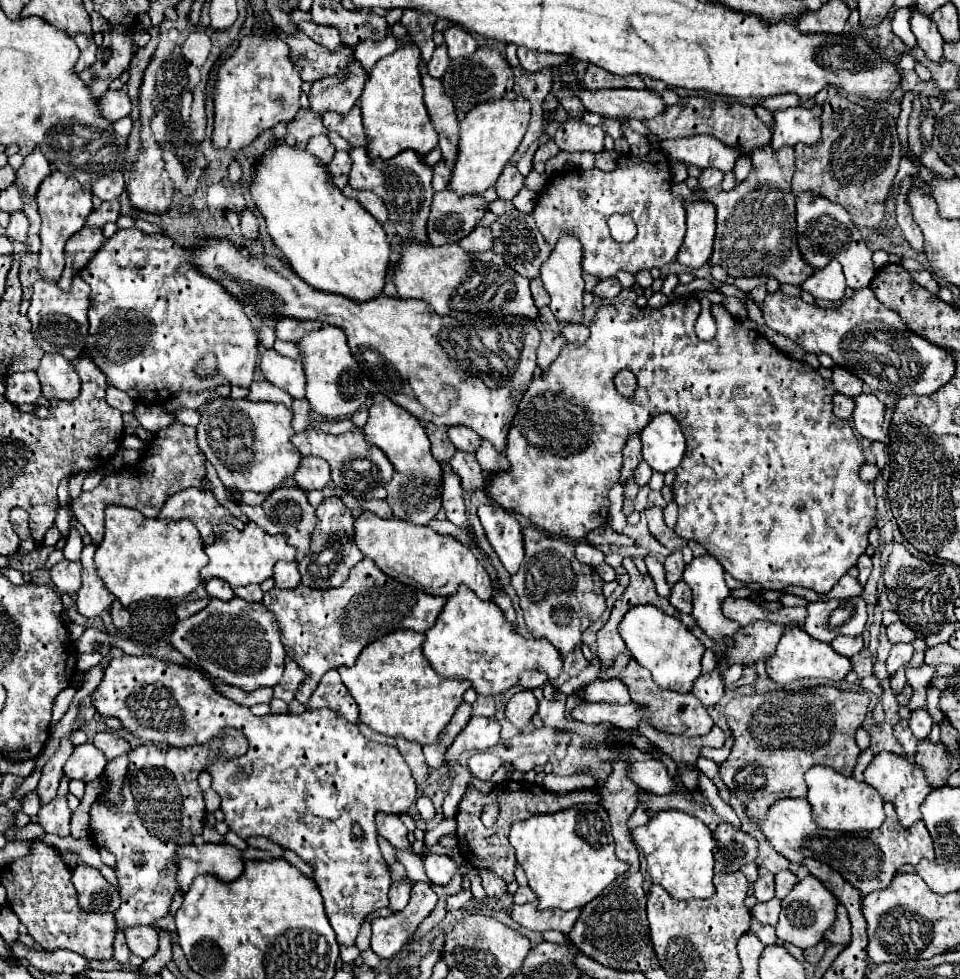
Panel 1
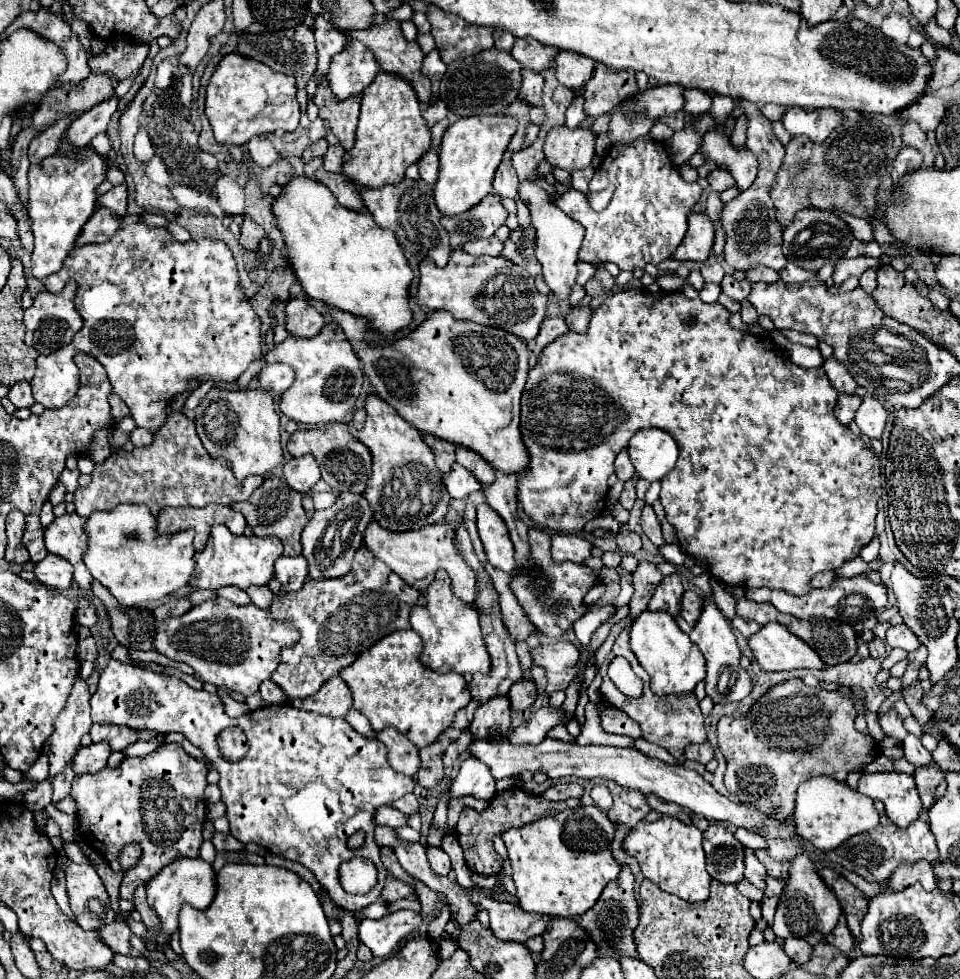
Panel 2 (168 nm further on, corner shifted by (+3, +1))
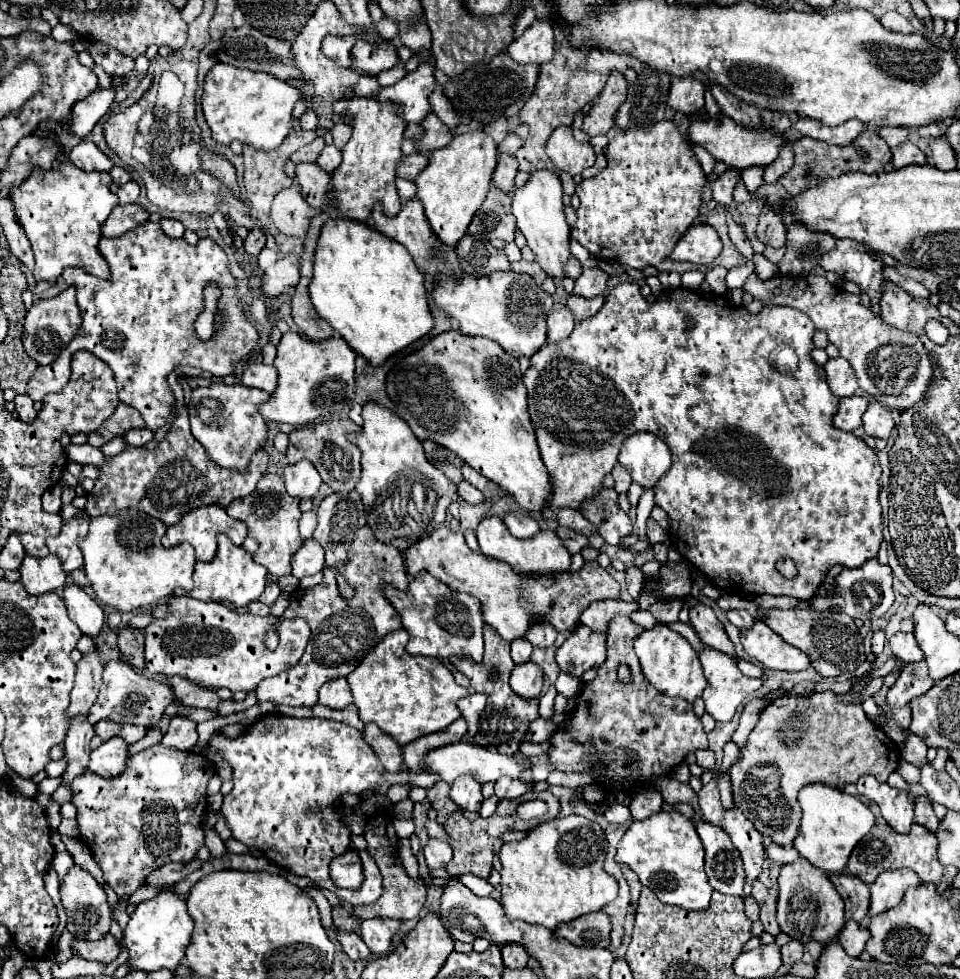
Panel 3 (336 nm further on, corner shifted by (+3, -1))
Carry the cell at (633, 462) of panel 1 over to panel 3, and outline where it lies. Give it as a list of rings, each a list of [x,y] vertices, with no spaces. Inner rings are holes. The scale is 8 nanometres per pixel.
[[[617,464],[611,474],[613,474],[613,478],[615,478],[615,490],[617,490],[619,494],[621,494],[621,492],[627,492],[629,486],[631,486],[631,476],[629,476],[629,472],[627,472],[621,464]]]

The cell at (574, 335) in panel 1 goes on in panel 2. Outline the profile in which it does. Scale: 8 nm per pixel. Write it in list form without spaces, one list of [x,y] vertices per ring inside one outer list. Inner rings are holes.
[[[585,296],[583,304],[579,306],[573,306],[573,310],[567,314],[565,322],[569,326],[571,332],[577,332],[577,334],[583,334],[587,330],[587,324],[589,324],[589,316],[591,316],[591,310],[589,310],[589,302],[591,298]]]

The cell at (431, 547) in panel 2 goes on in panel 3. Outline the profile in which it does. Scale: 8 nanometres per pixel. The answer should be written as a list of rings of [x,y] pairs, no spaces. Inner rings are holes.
[[[447,526],[425,536],[409,550],[405,550],[405,568],[409,576],[429,570],[447,586],[459,592],[477,596],[483,602],[483,620],[493,626],[503,640],[513,642],[525,638],[529,626],[535,622],[549,622],[557,632],[571,630],[579,624],[581,612],[597,600],[619,600],[619,582],[603,570],[597,562],[585,562],[577,572],[555,574],[515,574],[507,562],[495,562],[481,552],[473,552],[461,532],[451,532]]]

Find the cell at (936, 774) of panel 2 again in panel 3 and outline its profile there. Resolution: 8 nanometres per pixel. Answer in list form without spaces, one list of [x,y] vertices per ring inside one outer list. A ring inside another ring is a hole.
[[[925,796],[915,798],[915,822],[925,826],[931,832],[937,832],[937,828],[939,828],[939,820],[937,820],[937,816],[933,812],[931,800],[925,798]]]

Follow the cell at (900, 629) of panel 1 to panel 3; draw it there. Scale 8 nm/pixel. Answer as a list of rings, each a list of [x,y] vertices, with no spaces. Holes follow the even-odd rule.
[[[899,632],[895,636],[889,638],[891,644],[891,652],[893,656],[897,656],[899,660],[903,660],[905,664],[911,662],[921,662],[923,660],[923,652],[919,650],[913,632]]]

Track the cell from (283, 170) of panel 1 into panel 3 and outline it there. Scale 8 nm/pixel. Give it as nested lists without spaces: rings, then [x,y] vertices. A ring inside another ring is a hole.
[[[329,220],[321,228],[313,280],[309,284],[311,302],[319,316],[329,322],[337,334],[371,366],[383,366],[387,358],[405,350],[433,330],[435,320],[427,304],[427,290],[423,282],[425,278],[417,270],[411,254],[399,242],[385,238],[375,228],[353,220]]]

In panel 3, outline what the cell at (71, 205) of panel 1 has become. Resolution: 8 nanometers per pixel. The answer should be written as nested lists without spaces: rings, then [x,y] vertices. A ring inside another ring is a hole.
[[[59,162],[51,170],[35,168],[19,188],[11,190],[15,218],[19,218],[19,226],[23,226],[35,254],[33,276],[37,282],[55,282],[67,266],[83,268],[97,278],[111,278],[109,266],[97,250],[101,226],[117,206],[117,194],[109,190],[111,184],[107,172],[83,172],[73,164]]]

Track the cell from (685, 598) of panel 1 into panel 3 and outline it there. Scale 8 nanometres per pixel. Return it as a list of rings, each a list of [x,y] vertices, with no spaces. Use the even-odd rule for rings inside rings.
[[[697,604],[689,610],[689,618],[691,618],[691,626],[697,630],[699,638],[711,646],[713,650],[719,650],[723,654],[731,654],[731,658],[737,658],[735,654],[735,646],[729,640],[723,624],[717,620],[715,612],[709,606]]]

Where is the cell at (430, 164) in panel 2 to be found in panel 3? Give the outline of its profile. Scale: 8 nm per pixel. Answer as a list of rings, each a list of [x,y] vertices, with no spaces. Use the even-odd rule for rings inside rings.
[[[425,154],[403,156],[399,160],[399,166],[397,166],[397,176],[405,178],[405,180],[415,180],[417,174],[427,166],[427,162],[429,162],[429,158]]]

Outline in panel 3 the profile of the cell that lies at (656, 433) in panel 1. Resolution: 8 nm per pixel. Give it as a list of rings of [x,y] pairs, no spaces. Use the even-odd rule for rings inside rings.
[[[635,432],[623,442],[619,464],[631,474],[633,482],[651,488],[671,468],[671,452],[655,434]]]

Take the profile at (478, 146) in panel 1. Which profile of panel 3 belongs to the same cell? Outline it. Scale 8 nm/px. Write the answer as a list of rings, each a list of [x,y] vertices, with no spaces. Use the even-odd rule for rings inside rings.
[[[467,132],[455,136],[449,146],[435,150],[419,178],[413,180],[417,186],[415,198],[423,204],[429,226],[443,244],[457,246],[457,242],[465,236],[467,226],[471,224],[475,212],[481,208],[489,190],[491,174],[497,164],[495,156],[497,146],[491,136],[485,132]]]

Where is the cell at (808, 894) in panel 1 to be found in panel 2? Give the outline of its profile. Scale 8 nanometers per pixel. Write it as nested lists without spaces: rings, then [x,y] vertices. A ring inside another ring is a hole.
[[[797,856],[791,862],[789,870],[789,882],[781,894],[775,920],[771,924],[775,936],[779,938],[803,938],[811,946],[819,944],[837,924],[837,918],[841,914],[841,906],[835,898],[835,894],[823,884],[823,880],[817,874],[817,866],[807,856]]]

